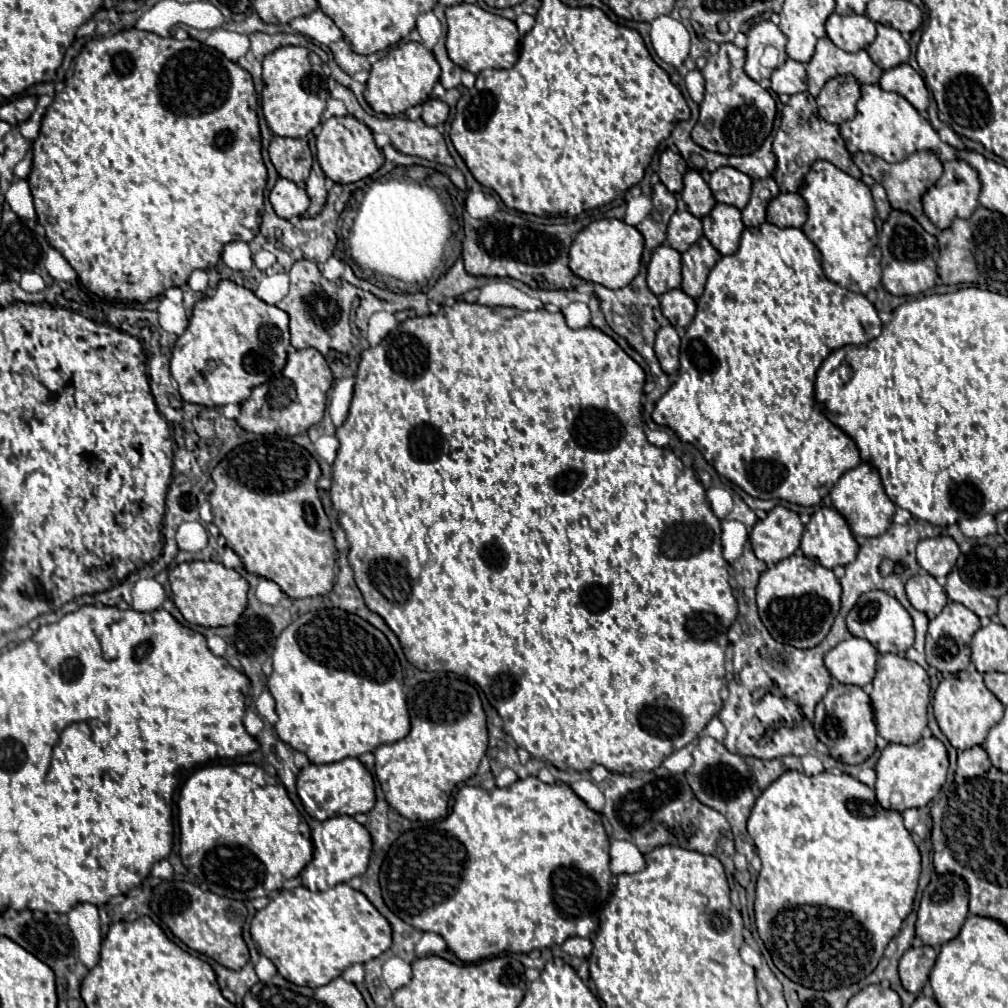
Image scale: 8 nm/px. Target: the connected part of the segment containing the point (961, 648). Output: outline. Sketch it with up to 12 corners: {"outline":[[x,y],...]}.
{"outline":[[950,601],[930,621],[926,661],[942,673],[970,665],[976,613]]}

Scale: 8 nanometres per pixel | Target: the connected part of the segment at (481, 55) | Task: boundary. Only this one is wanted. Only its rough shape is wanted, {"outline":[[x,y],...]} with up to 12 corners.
{"outline":[[478,5],[446,7],[450,59],[474,75],[510,69],[514,21]]}

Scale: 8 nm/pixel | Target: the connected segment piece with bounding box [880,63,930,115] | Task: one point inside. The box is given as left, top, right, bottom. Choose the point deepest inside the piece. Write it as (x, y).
(902, 79)

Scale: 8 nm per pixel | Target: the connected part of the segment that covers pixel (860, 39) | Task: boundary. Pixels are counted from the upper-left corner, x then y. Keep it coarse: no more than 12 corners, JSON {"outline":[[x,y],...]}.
{"outline":[[832,13],[826,33],[836,47],[856,53],[874,41],[866,15]]}

